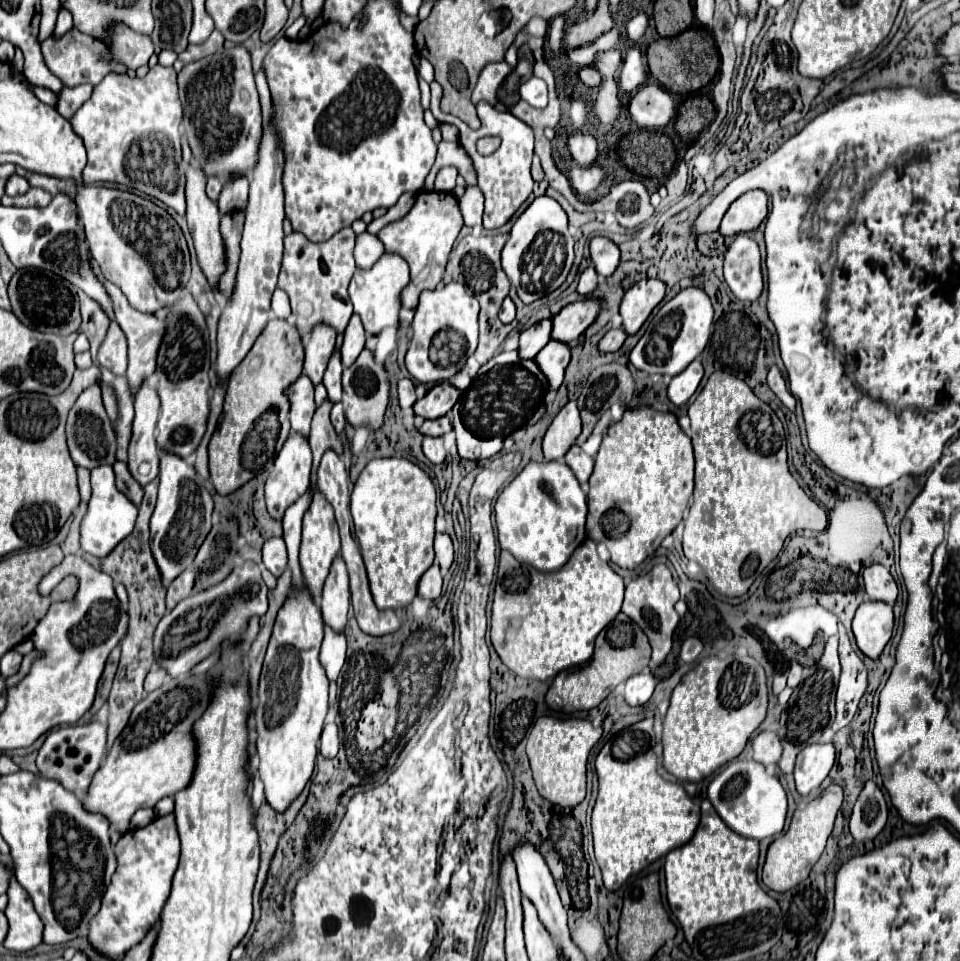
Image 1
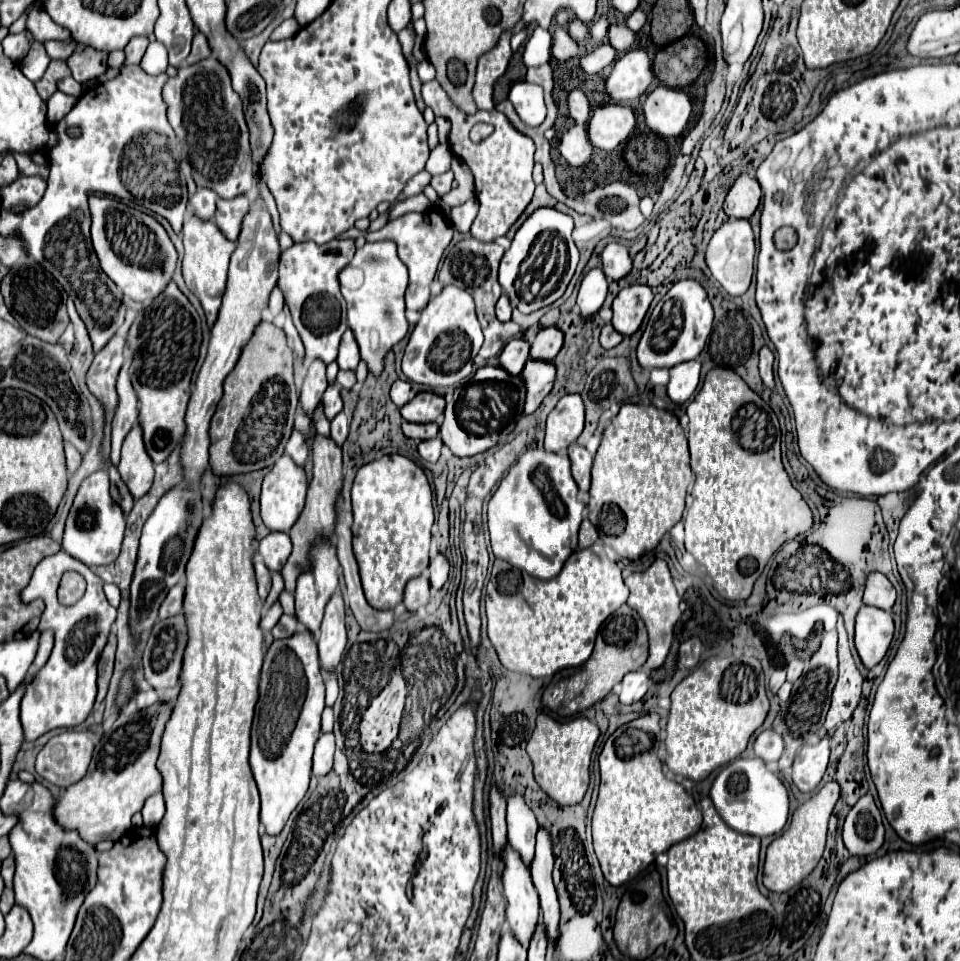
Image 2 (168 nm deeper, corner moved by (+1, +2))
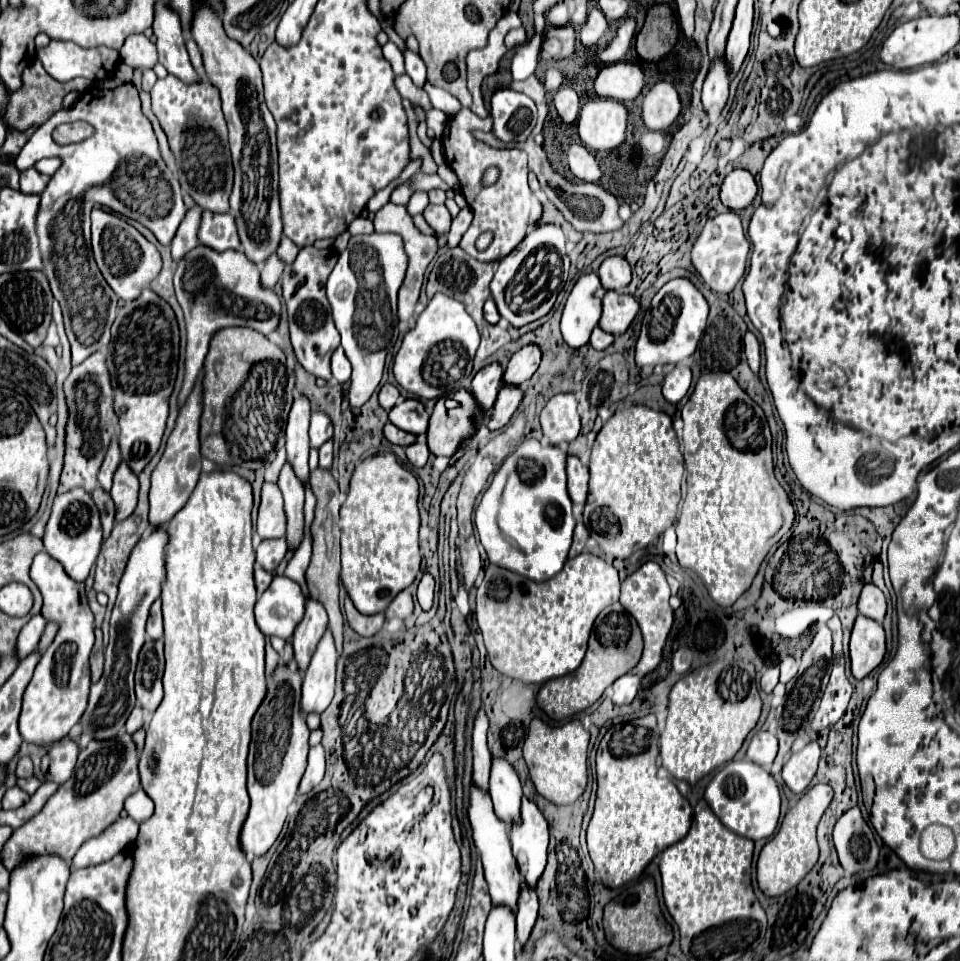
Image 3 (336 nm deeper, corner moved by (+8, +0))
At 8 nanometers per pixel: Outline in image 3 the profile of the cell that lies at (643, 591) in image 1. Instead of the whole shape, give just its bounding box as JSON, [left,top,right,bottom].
[620,561,674,677]

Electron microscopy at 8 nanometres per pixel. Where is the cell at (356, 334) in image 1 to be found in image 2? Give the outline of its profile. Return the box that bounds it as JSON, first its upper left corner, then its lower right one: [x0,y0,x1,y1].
[337,329,359,369]

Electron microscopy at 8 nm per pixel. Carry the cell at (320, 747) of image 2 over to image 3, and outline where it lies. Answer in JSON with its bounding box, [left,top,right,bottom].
[300,745,324,793]

